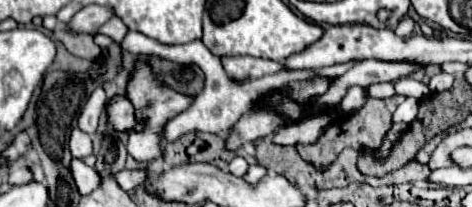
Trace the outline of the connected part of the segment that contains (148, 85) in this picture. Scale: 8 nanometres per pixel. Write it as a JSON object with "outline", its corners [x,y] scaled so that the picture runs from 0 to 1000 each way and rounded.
{"outline":[[[303,304],[290,314],[286,333],[286,362],[282,382],[273,391],[273,420],[269,420],[269,469],[278,478],[282,517],[286,517],[286,575],[290,585],[303,585],[303,614],[294,633],[278,633],[273,643],[273,681],[269,681],[269,739],[286,768],[286,778],[320,778],[320,768],[333,768],[333,758],[350,758],[350,729],[345,729],[345,633],[350,633],[350,594],[358,575],[367,575],[371,556],[388,546],[405,498],[409,498],[409,469],[396,469],[388,449],[371,449],[362,430],[350,430],[341,420],[341,401],[324,372],[320,333]]]}

